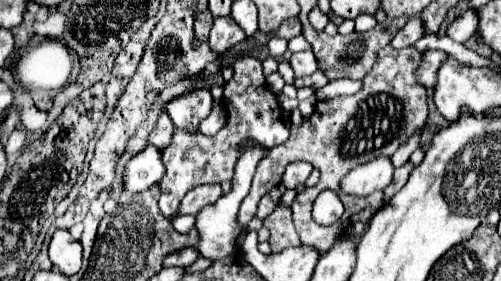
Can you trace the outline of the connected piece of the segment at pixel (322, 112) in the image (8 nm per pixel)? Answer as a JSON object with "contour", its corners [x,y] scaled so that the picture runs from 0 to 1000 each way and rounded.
{"contour":[[[770,160],[766,174],[758,174],[743,253],[727,274],[727,310],[707,345],[667,345],[655,359],[635,359],[627,402],[619,416],[607,416],[599,452],[579,459],[579,495],[555,523],[543,523],[531,566],[519,573],[511,630],[503,644],[503,673],[479,730],[475,794],[491,808],[491,794],[511,765],[515,715],[563,644],[563,616],[583,573],[611,573],[639,609],[639,644],[599,680],[579,730],[583,786],[603,868],[635,879],[639,900],[647,904],[703,794],[731,794],[762,737],[762,701],[679,701],[691,751],[679,786],[659,808],[639,804],[625,786],[625,722],[645,676],[659,673],[675,687],[679,630],[687,630],[699,601],[735,580],[754,552],[786,552],[786,537],[802,509],[810,509],[826,473],[846,452],[854,416],[850,317],[842,302],[830,302],[826,281],[826,253],[830,231],[838,231],[838,203],[842,189],[826,167],[790,181],[782,174],[782,160]]]}

